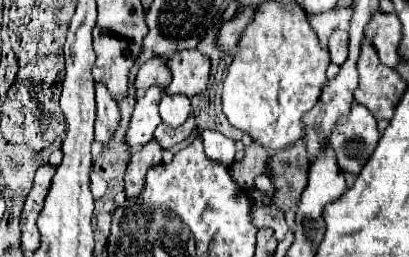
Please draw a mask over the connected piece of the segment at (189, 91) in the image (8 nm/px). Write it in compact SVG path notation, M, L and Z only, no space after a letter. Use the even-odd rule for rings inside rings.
M182 50L176 52L170 60L172 82L166 88L168 94L182 94L188 98L200 96L208 88L210 80L210 58L198 50Z

